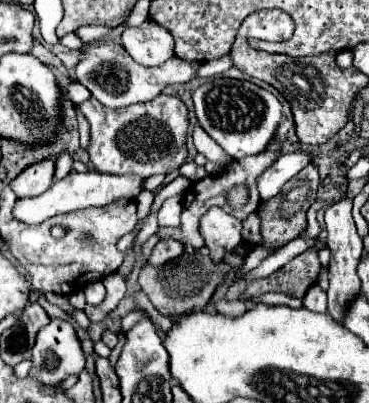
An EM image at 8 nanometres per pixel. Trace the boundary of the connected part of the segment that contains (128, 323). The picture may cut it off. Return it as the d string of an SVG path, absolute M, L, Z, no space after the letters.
M135 310L135 312L129 312L127 316L123 316L121 318L121 328L119 328L119 332L117 334L125 334L137 320L141 320L141 318L147 318L141 310Z

